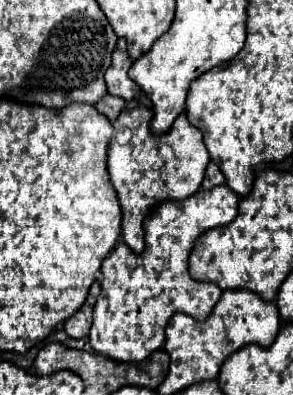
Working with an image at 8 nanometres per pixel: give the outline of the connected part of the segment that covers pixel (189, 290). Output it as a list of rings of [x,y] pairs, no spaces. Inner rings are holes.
[[[217,186],[209,192],[197,192],[195,196],[183,202],[177,200],[163,202],[145,220],[145,250],[141,254],[133,254],[123,242],[117,244],[117,248],[103,260],[101,266],[101,278],[103,278],[101,294],[93,310],[93,326],[91,326],[91,348],[97,354],[103,354],[117,362],[141,362],[153,350],[159,350],[163,346],[165,326],[175,312],[185,312],[199,322],[203,322],[211,314],[213,306],[221,296],[221,290],[217,290],[213,284],[191,280],[187,272],[189,254],[199,234],[233,222],[233,218],[237,216],[237,206],[239,206],[237,194],[231,192],[227,186]]]

